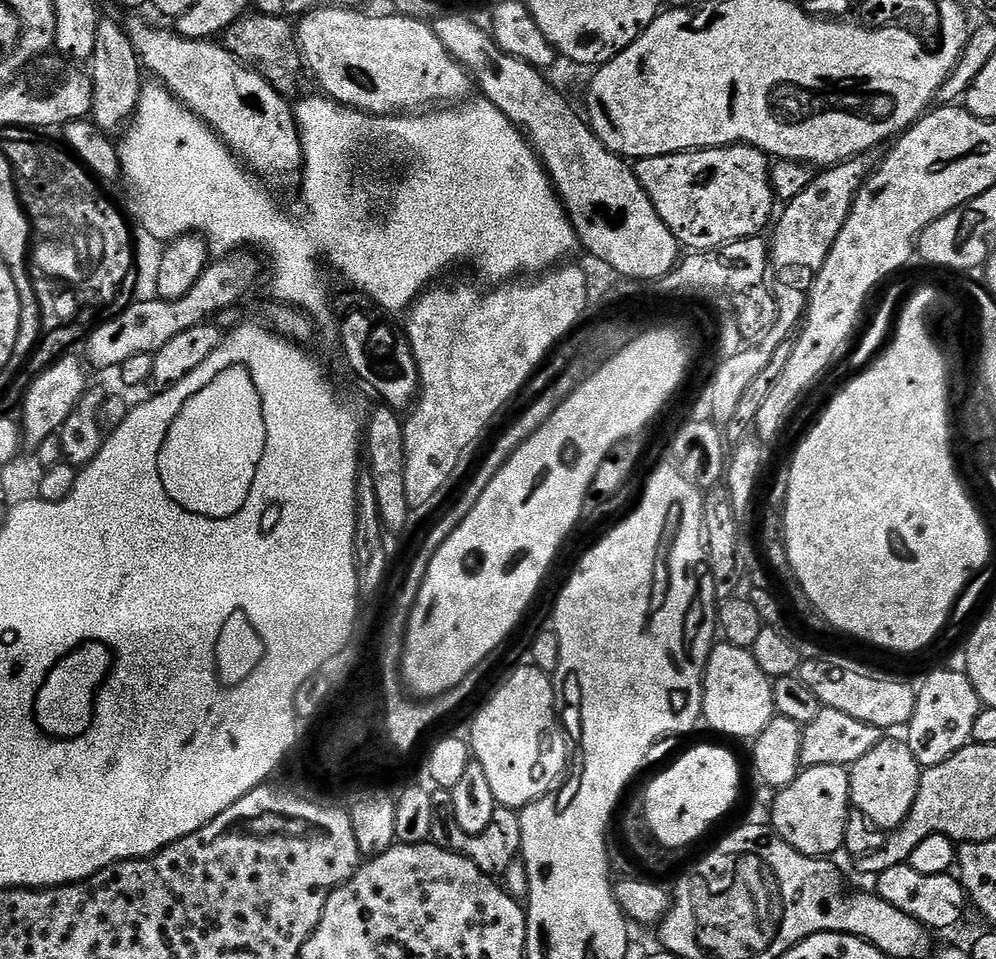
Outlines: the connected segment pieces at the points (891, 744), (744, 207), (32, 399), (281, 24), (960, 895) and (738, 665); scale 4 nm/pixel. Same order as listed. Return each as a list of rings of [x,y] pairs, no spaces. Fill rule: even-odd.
[[[881,739],[870,754],[858,758],[858,762],[851,765],[852,778],[852,808],[855,811],[866,814],[877,826],[885,830],[897,828],[910,814],[910,808],[920,793],[920,764],[910,754],[910,746],[903,739]]]
[[[727,144],[725,148],[697,148],[694,152],[675,152],[669,156],[637,160],[634,171],[654,210],[658,210],[662,222],[666,222],[674,238],[693,253],[710,252],[733,240],[763,233],[768,219],[769,224],[773,219],[774,193],[770,157],[749,144]]]
[[[66,354],[51,365],[46,371],[37,373],[29,386],[22,406],[22,442],[29,451],[40,448],[46,438],[59,433],[67,418],[73,413],[85,393],[90,390],[88,384],[89,369],[80,355]]]
[[[254,12],[232,23],[223,33],[222,43],[228,52],[266,78],[277,93],[292,98],[300,86],[300,74],[304,72],[295,29],[295,25],[285,17]]]
[[[908,864],[894,866],[882,875],[875,877],[875,895],[881,896],[890,906],[898,906],[902,914],[910,914],[918,923],[929,930],[935,928],[952,928],[964,916],[966,893],[963,884],[955,875],[943,872],[942,874],[918,874]]]
[[[727,642],[717,643],[704,668],[703,723],[708,723],[714,731],[724,736],[737,736],[745,742],[751,741],[762,734],[762,730],[766,730],[776,715],[772,685],[773,681],[761,670],[749,649]]]

